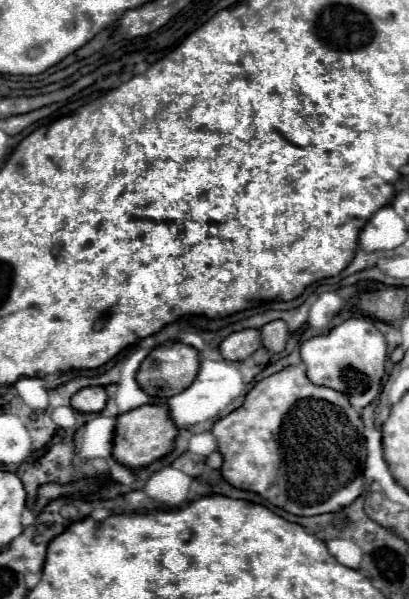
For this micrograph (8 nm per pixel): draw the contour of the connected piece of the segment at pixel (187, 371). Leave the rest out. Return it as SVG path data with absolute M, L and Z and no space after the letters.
M182 343L158 347L142 361L136 381L150 397L166 401L192 385L198 365L198 351L194 347Z

